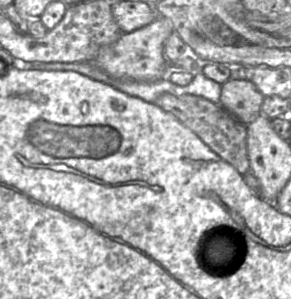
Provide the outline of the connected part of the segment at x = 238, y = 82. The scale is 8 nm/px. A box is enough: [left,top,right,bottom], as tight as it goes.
[220,78,265,125]

